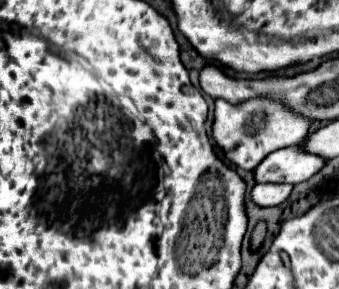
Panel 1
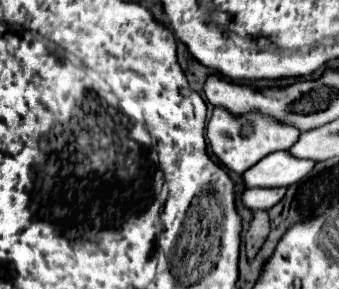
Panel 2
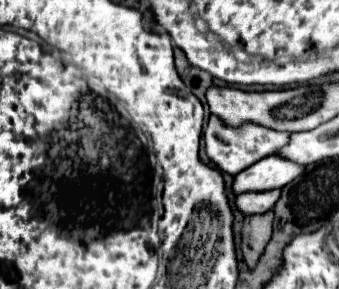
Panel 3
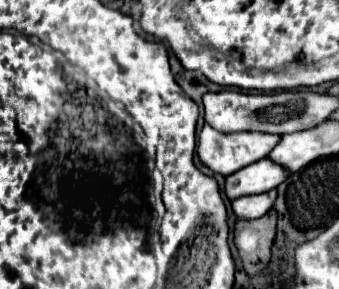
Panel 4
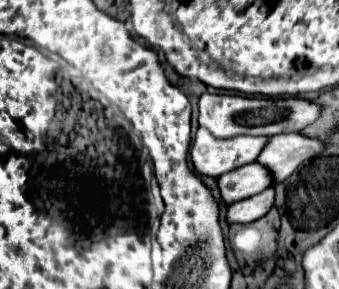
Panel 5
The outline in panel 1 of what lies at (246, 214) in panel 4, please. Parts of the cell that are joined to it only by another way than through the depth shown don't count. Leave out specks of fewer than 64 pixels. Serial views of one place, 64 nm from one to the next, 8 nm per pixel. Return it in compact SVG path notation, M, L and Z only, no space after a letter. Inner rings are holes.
M256 184L250 198L260 208L270 208L282 204L292 192L292 184Z

